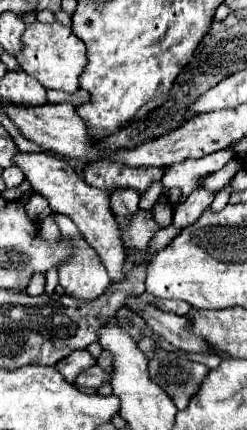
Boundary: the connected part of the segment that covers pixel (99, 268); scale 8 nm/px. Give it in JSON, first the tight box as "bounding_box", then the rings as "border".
{"bounding_box":[54,214,110,300],"border":[[[56,214],[54,222],[58,224],[62,238],[68,240],[72,238],[74,242],[70,258],[58,270],[60,286],[64,288],[66,294],[72,294],[76,298],[84,298],[84,300],[98,298],[110,284],[110,278],[96,250],[80,236],[76,224],[68,216]]]}

